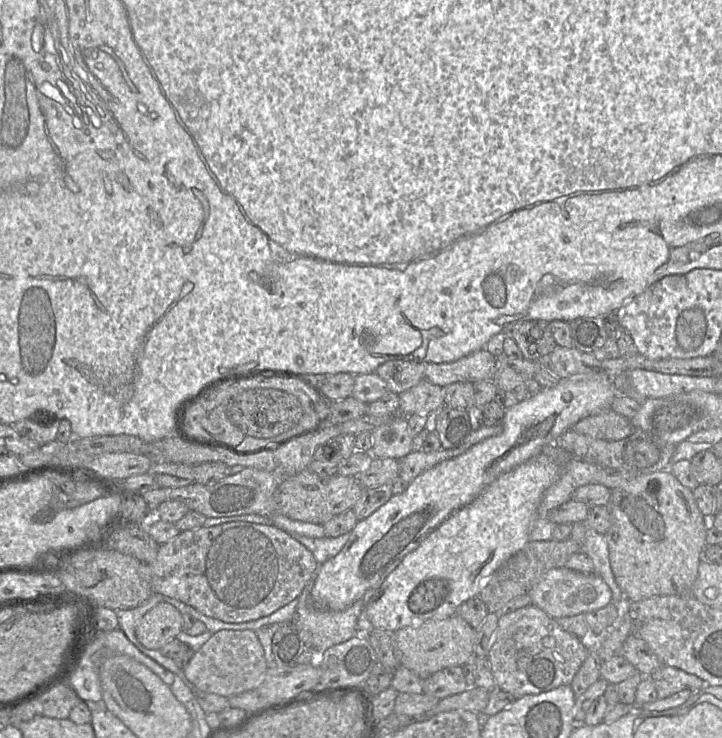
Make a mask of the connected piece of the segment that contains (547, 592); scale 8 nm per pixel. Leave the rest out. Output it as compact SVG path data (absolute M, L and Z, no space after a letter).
M554 568L546 572L527 593L533 605L556 619L586 614L612 603L608 585L596 574L583 574L568 568Z

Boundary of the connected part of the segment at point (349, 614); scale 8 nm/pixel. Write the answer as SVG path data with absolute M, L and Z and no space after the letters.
M311 582L298 597L296 613L291 620L298 629L307 630L311 635L311 647L319 651L326 651L330 647L345 642L359 635L357 621L365 604L359 600L341 611L334 611L316 606L310 597Z

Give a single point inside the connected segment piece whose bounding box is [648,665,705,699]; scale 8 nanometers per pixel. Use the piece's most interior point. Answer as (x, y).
(668, 680)

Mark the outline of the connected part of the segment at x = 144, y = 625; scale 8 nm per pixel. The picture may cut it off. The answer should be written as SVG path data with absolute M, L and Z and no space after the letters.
M160 602L150 609L138 622L135 635L150 650L160 650L183 631L181 612L167 602Z

